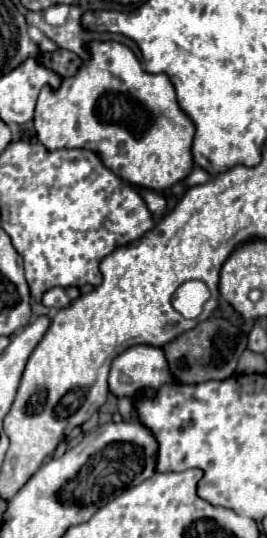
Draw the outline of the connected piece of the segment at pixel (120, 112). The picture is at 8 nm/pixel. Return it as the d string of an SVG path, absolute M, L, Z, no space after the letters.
M96 42L96 46L92 46L92 58L84 62L76 76L64 78L56 92L48 86L40 92L34 114L34 130L38 142L42 142L48 150L88 148L100 154L102 162L124 182L156 192L182 182L194 168L192 134L196 128L180 110L172 82L166 74L144 72L134 52L116 42Z

